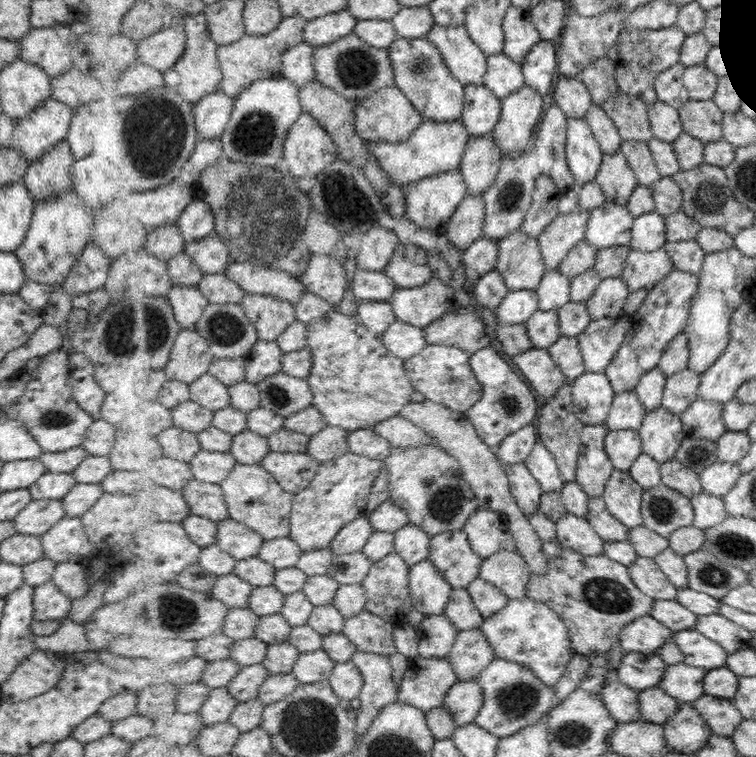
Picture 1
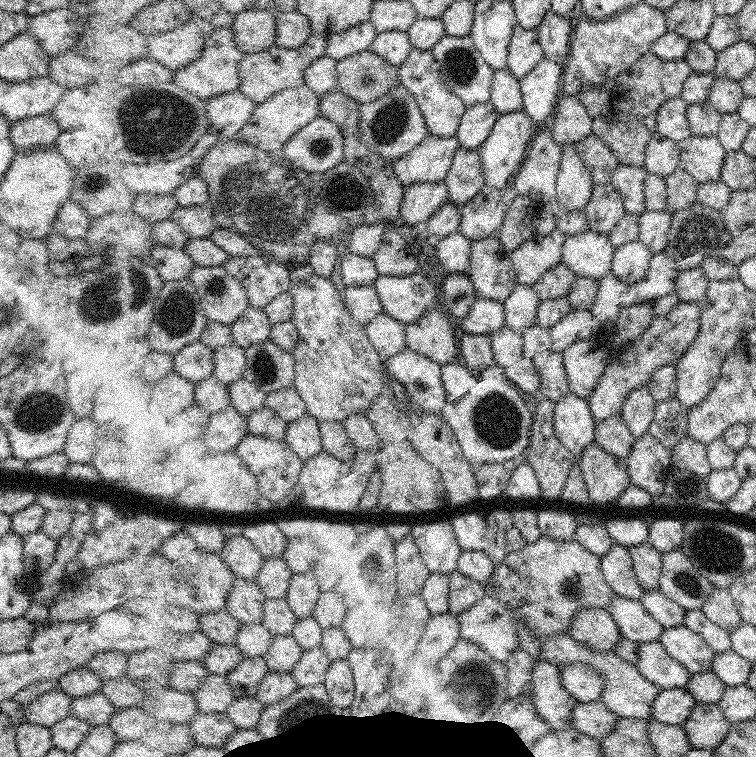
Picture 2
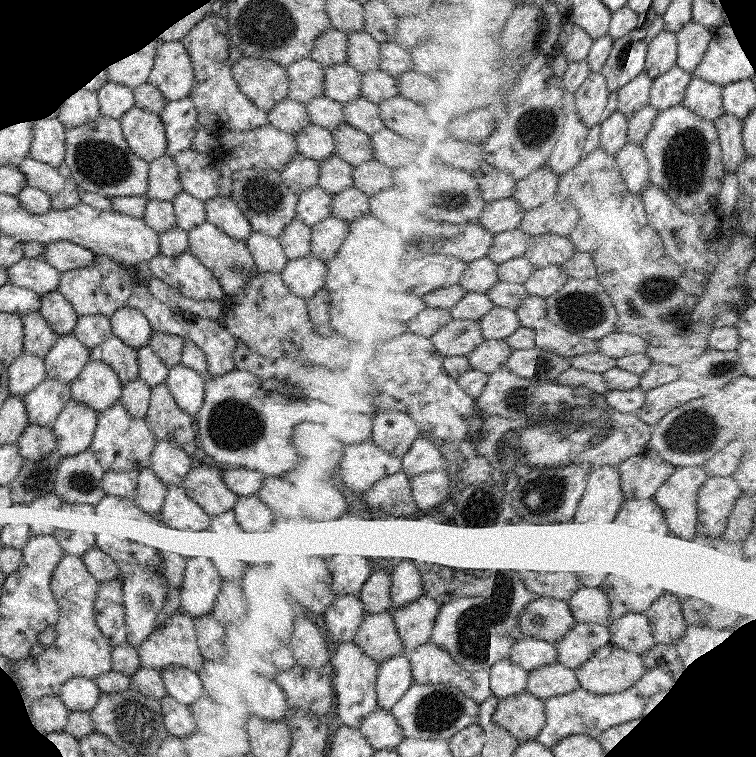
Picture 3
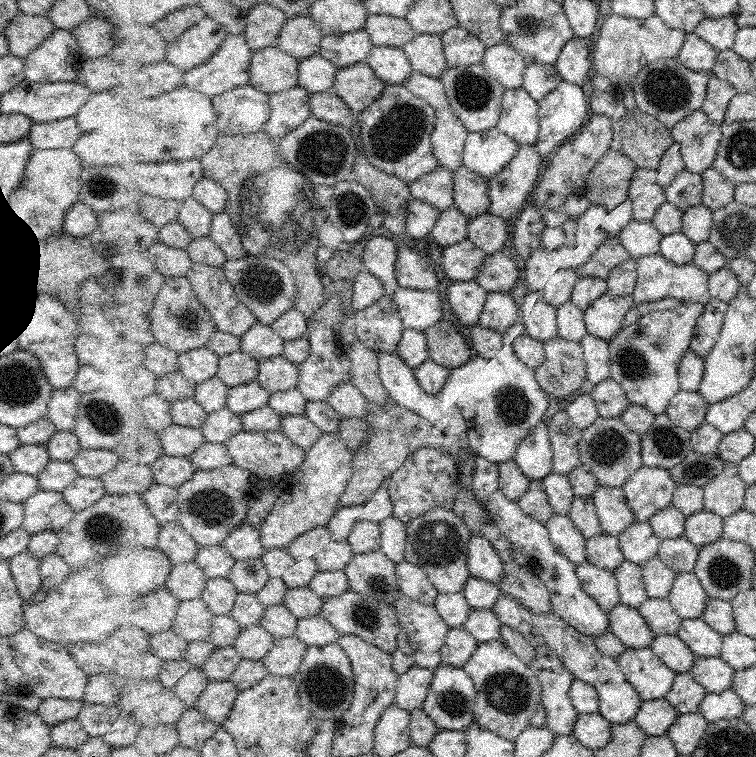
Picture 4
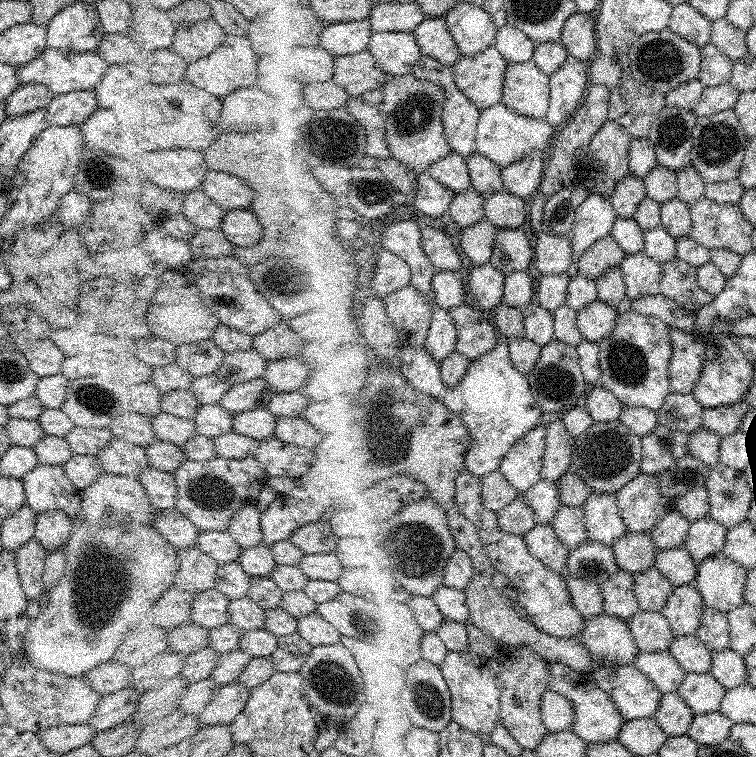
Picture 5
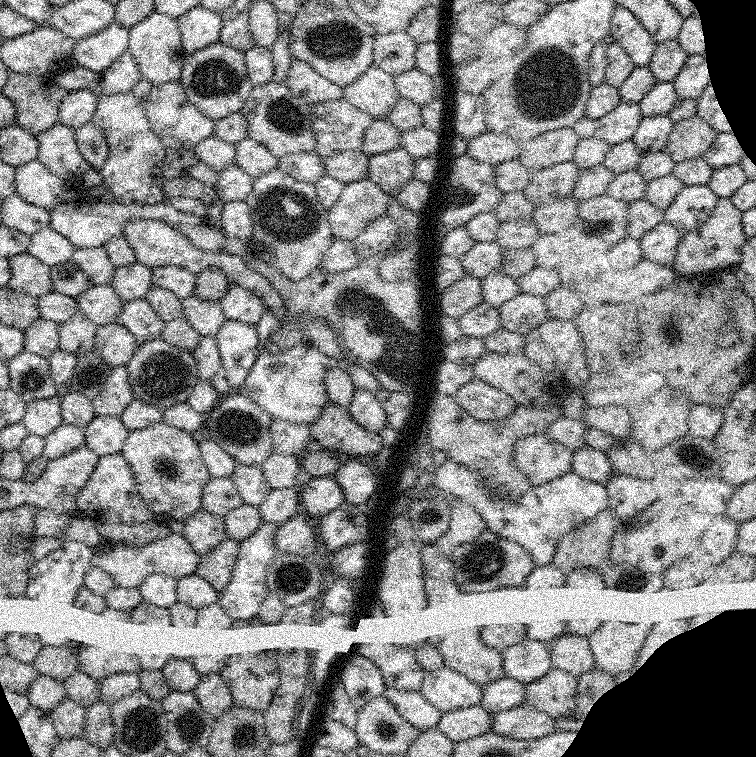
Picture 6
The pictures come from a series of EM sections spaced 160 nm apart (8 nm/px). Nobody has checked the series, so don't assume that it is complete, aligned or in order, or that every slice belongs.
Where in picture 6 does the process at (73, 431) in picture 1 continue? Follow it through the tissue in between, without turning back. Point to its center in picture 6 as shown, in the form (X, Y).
(692, 206)

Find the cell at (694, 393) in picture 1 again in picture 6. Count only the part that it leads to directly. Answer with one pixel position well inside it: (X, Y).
(103, 435)

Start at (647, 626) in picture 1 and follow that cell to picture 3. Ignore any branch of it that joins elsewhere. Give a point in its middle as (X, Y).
(62, 256)

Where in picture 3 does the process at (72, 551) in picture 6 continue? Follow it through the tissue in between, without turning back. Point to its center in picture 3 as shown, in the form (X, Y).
(78, 694)

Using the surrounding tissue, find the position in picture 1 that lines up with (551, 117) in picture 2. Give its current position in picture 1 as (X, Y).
(557, 97)

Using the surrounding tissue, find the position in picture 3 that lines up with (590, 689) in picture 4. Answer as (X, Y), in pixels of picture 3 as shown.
(39, 207)

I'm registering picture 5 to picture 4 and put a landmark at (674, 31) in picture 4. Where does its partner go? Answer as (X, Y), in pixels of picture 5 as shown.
(666, 2)

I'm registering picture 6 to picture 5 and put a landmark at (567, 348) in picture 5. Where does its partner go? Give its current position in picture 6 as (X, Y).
(241, 464)

